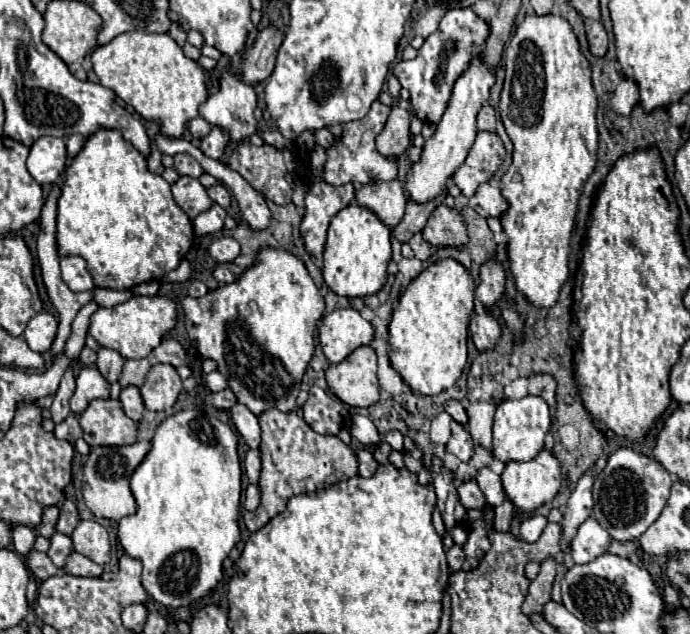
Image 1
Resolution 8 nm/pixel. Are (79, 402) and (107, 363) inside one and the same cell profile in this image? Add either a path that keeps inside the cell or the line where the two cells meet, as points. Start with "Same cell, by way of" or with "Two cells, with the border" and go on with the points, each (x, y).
Two cells, with the border (95, 366), (98, 367), (98, 369), (102, 372), (102, 375), (111, 384)

